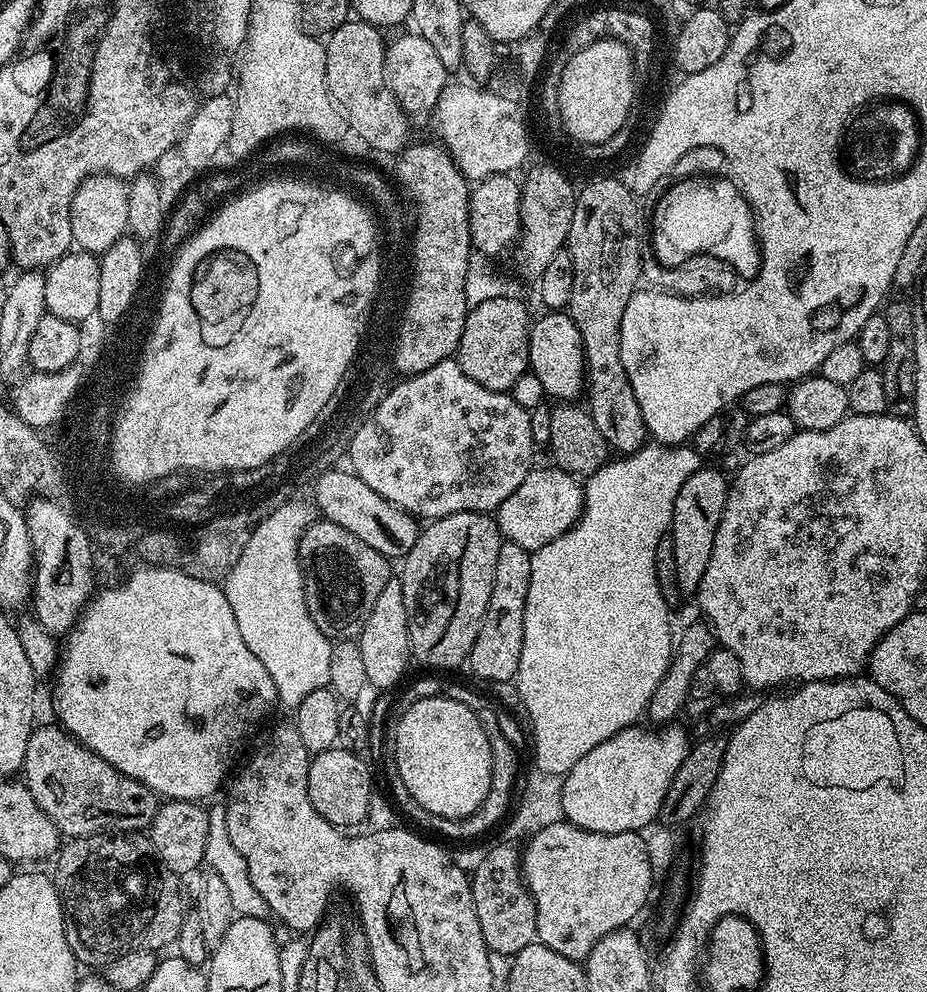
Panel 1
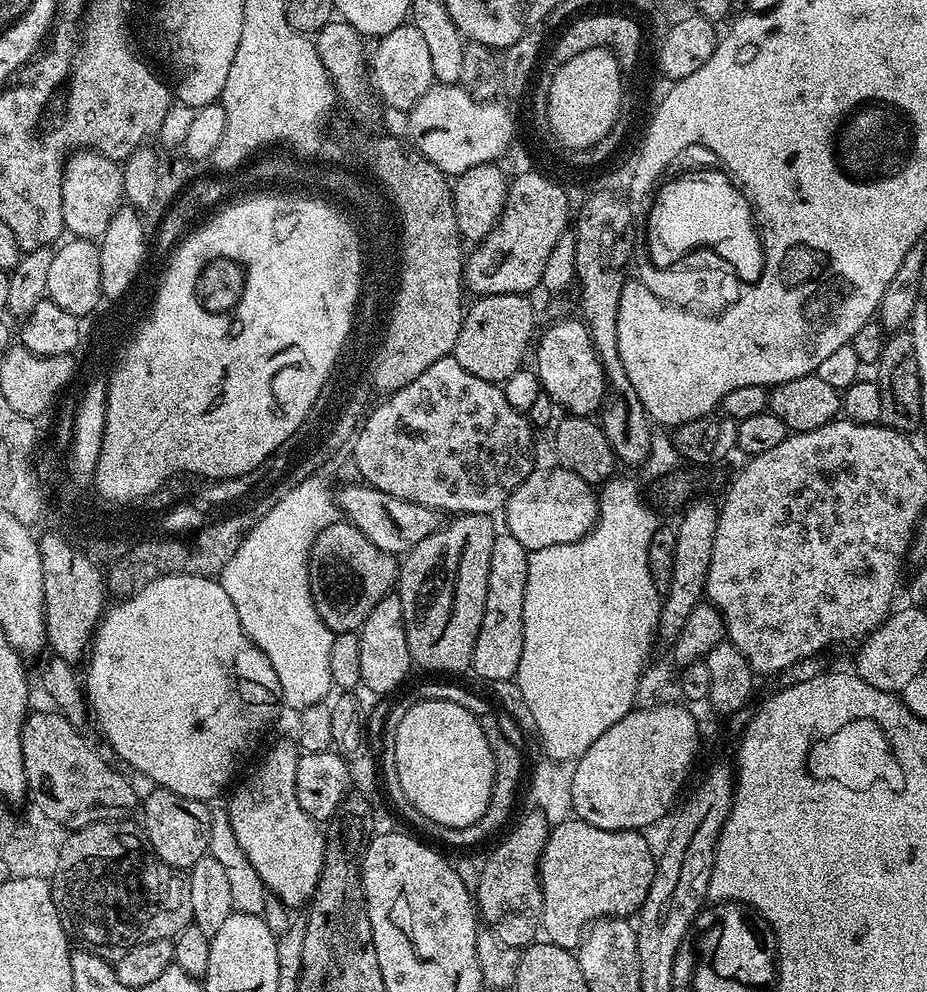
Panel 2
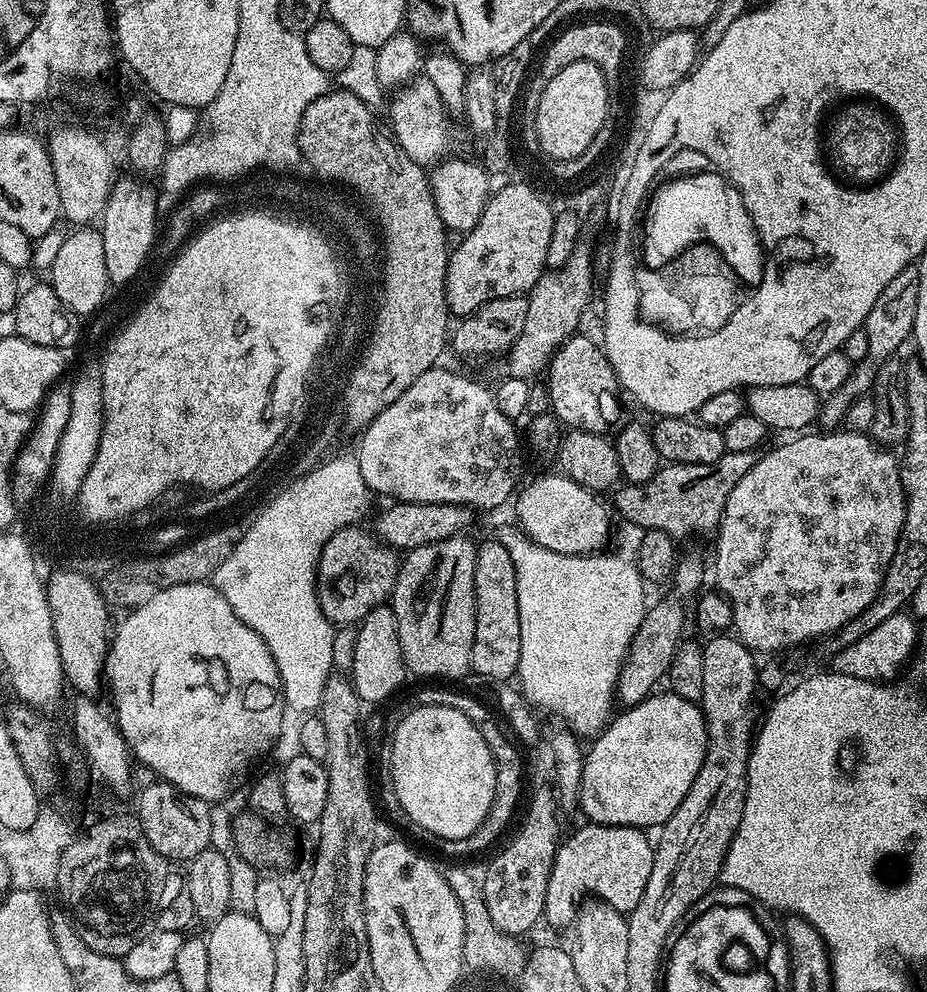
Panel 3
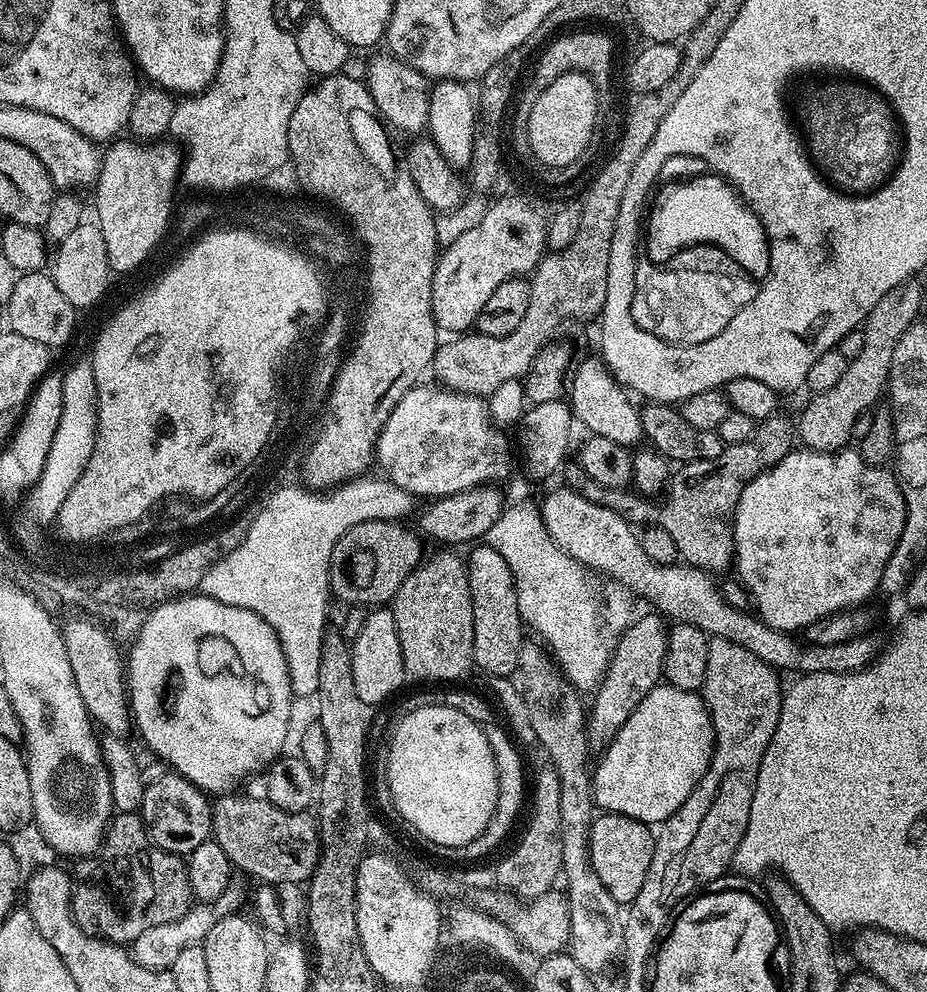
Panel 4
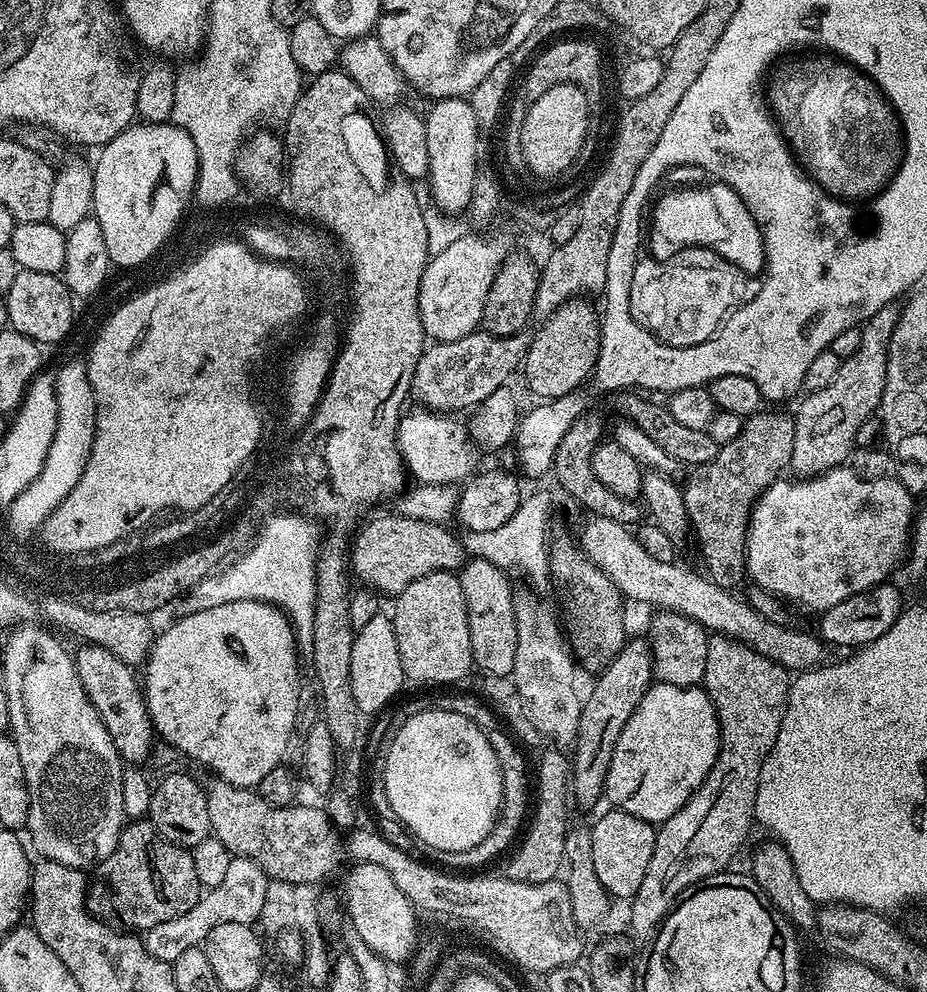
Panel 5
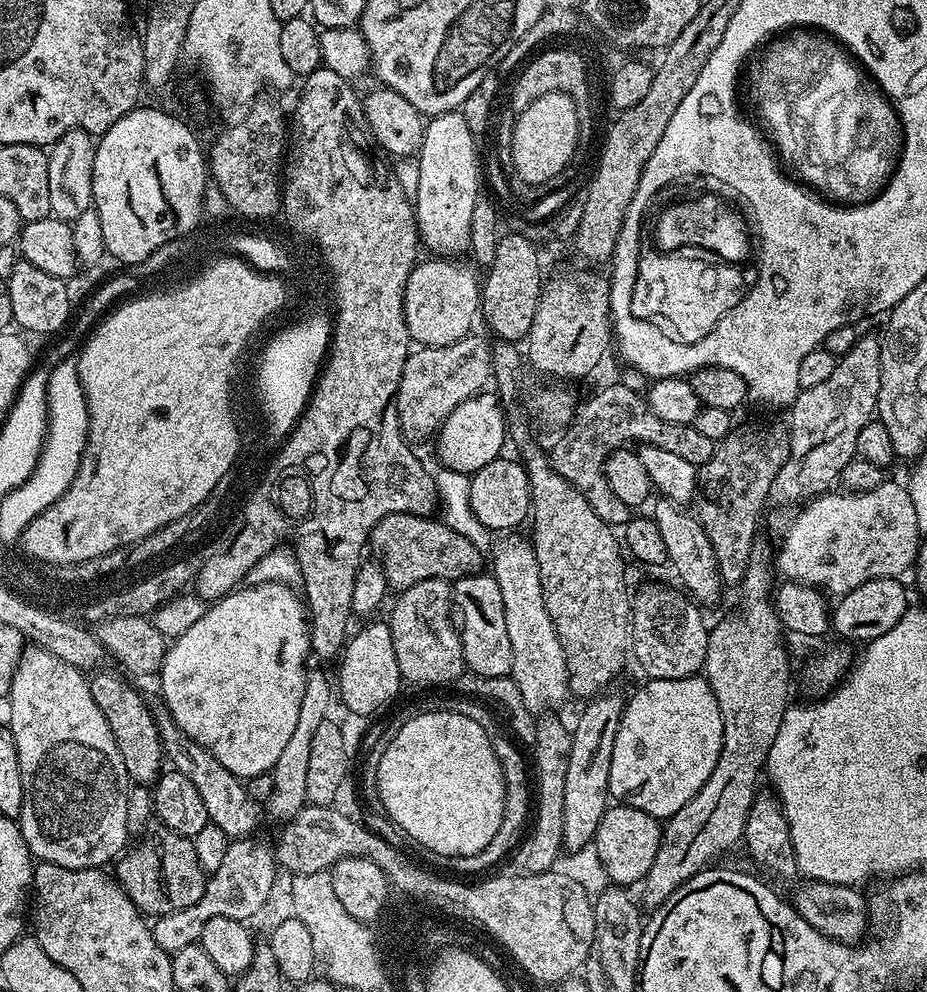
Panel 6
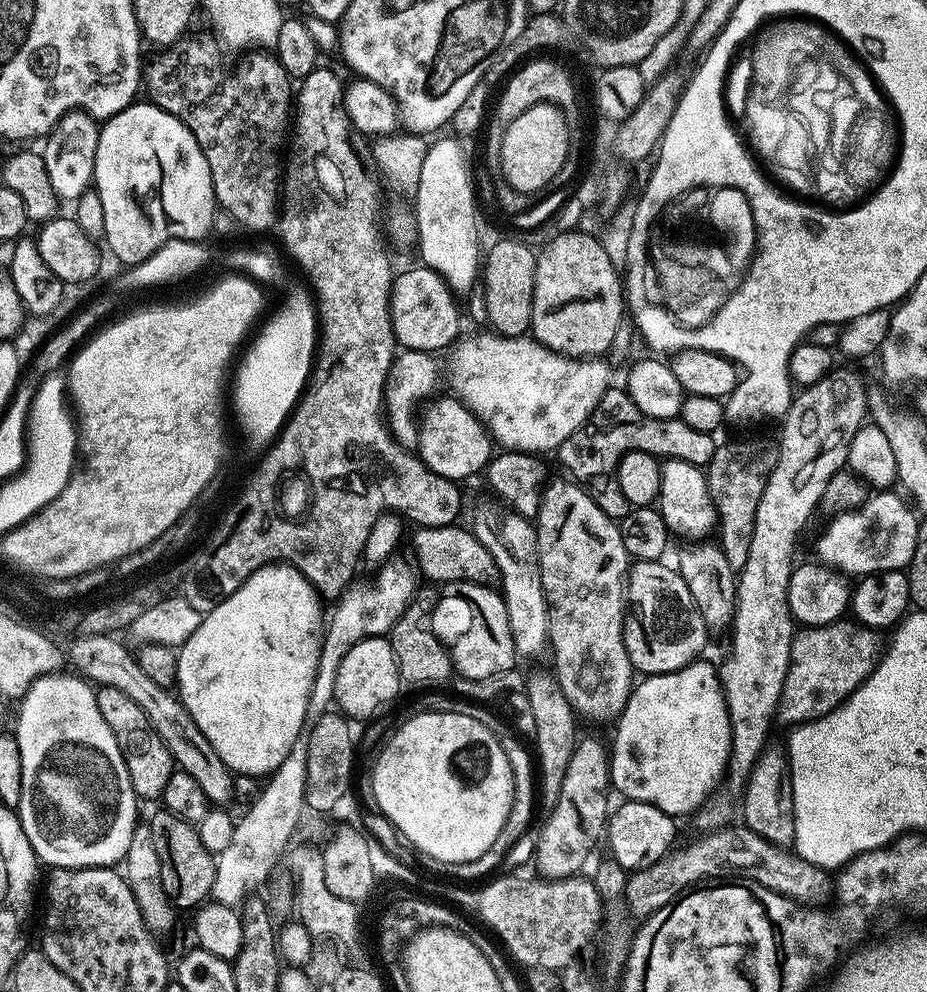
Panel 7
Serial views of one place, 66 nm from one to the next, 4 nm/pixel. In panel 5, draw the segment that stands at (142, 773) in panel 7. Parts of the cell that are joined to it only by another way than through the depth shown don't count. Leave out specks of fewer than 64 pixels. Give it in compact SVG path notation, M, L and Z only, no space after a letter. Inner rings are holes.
M90 643L80 647L75 649L74 659L78 678L82 678L82 690L86 690L94 710L98 710L98 718L102 718L102 726L106 726L106 734L110 734L121 761L128 766L143 765L143 760L152 752L154 729L148 708L144 705L142 684L137 673L108 649Z

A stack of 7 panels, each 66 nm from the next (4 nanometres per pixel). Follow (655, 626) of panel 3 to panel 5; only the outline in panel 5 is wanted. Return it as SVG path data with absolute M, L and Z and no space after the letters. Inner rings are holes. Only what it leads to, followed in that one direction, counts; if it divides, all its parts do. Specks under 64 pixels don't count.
M640 638L640 640L629 639L622 651L604 667L604 671L599 673L595 680L596 685L593 686L592 693L589 691L585 695L582 718L578 722L576 742L570 752L570 792L575 803L577 800L580 804L596 804L604 796L604 783L610 766L610 758L614 758L614 746L618 742L630 714L654 683L652 645L644 638Z

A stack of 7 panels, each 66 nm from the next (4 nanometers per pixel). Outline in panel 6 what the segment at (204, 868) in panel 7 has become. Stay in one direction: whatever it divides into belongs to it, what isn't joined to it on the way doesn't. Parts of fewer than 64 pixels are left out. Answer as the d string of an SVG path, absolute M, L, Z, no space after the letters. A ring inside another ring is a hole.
M161 827L159 830L144 832L135 842L137 842L136 845L133 843L115 861L114 876L141 913L147 914L150 910L154 910L154 918L158 918L158 910L162 910L162 916L169 916L171 912L176 912L176 906L170 906L170 900L172 900L172 904L181 904L185 908L194 906L194 902L198 902L198 898L202 898L206 873L198 862L198 854L194 854L191 837L173 832L167 827ZM158 831L161 836L164 836L164 874L160 872L160 864L156 858ZM168 880L172 880L172 898L168 892L168 888L170 888Z

